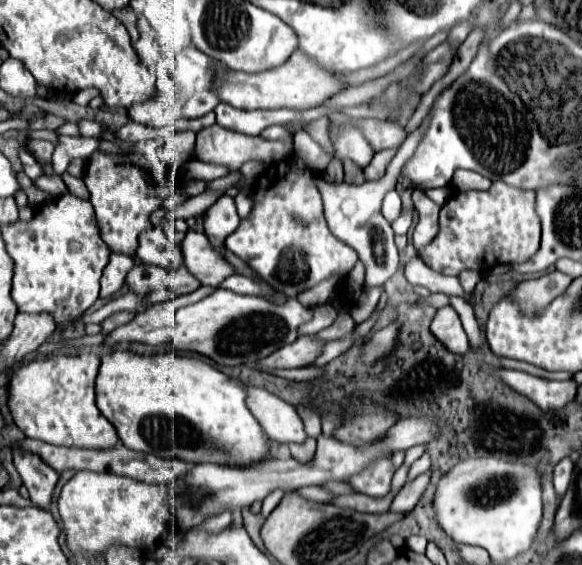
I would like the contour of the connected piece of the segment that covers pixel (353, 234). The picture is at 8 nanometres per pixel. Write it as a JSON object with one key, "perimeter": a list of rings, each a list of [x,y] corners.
{"perimeter":[[[428,115],[420,127],[406,137],[391,160],[385,178],[381,178],[377,182],[365,182],[361,186],[329,184],[325,180],[319,180],[319,190],[321,190],[321,196],[323,196],[323,208],[325,208],[325,220],[327,220],[327,226],[329,226],[331,234],[335,238],[339,238],[341,242],[345,242],[347,246],[351,246],[359,254],[359,260],[365,266],[363,292],[367,292],[369,288],[375,288],[375,286],[383,286],[397,272],[399,254],[397,254],[397,246],[393,242],[393,230],[381,214],[381,202],[383,202],[385,192],[395,188],[399,170],[404,166],[407,158],[414,154],[422,134],[427,129],[429,120],[430,116]]]}

